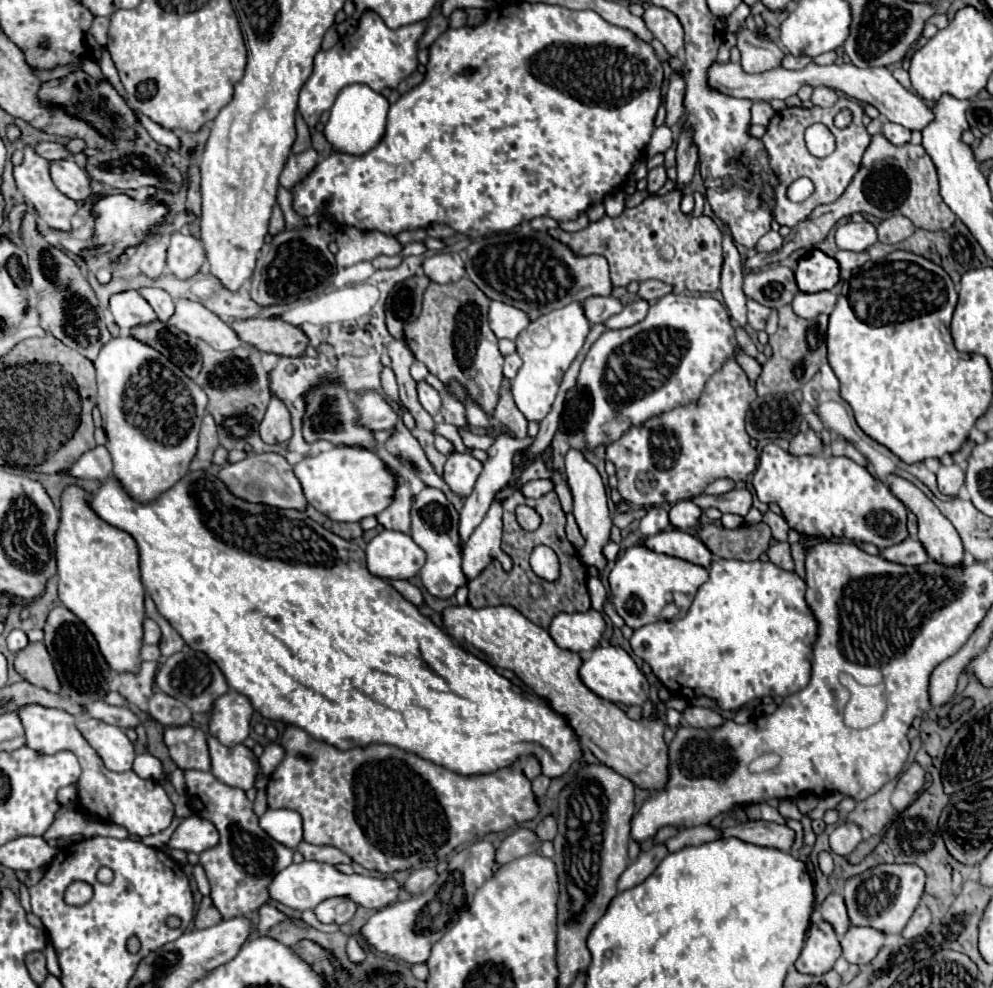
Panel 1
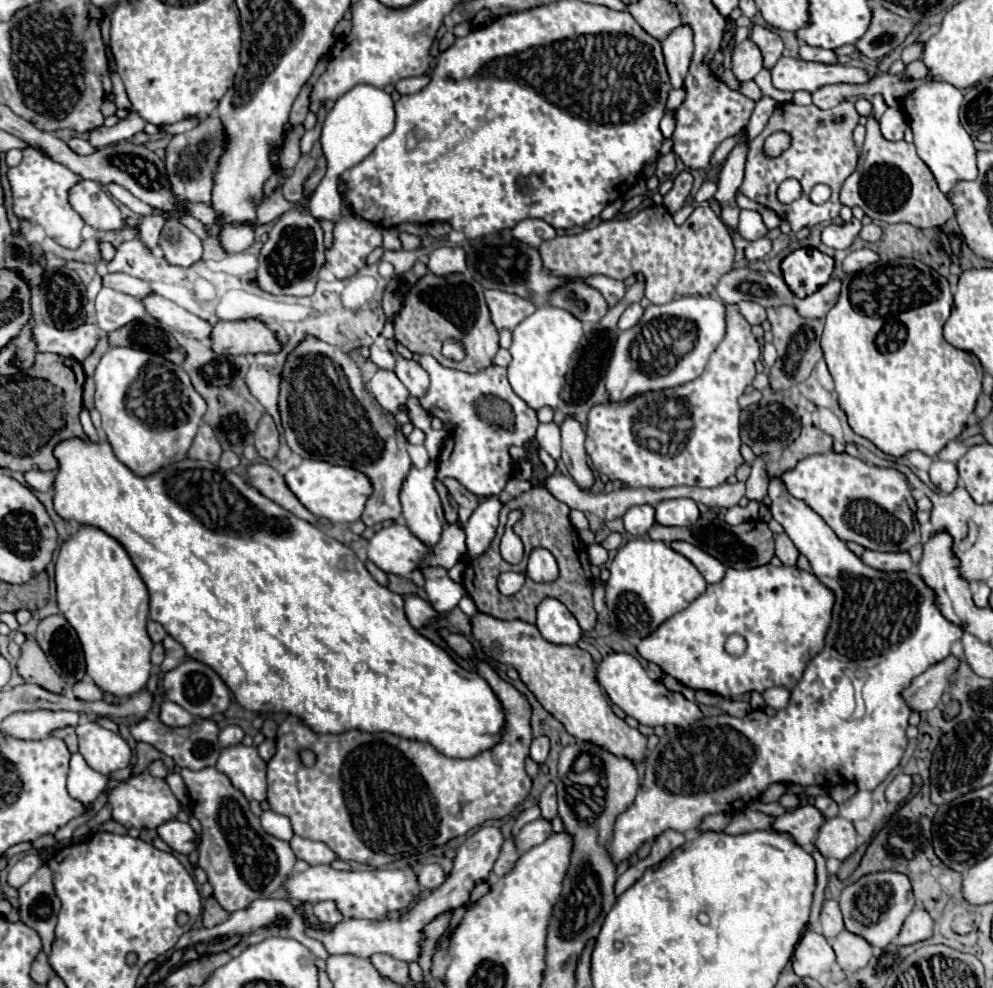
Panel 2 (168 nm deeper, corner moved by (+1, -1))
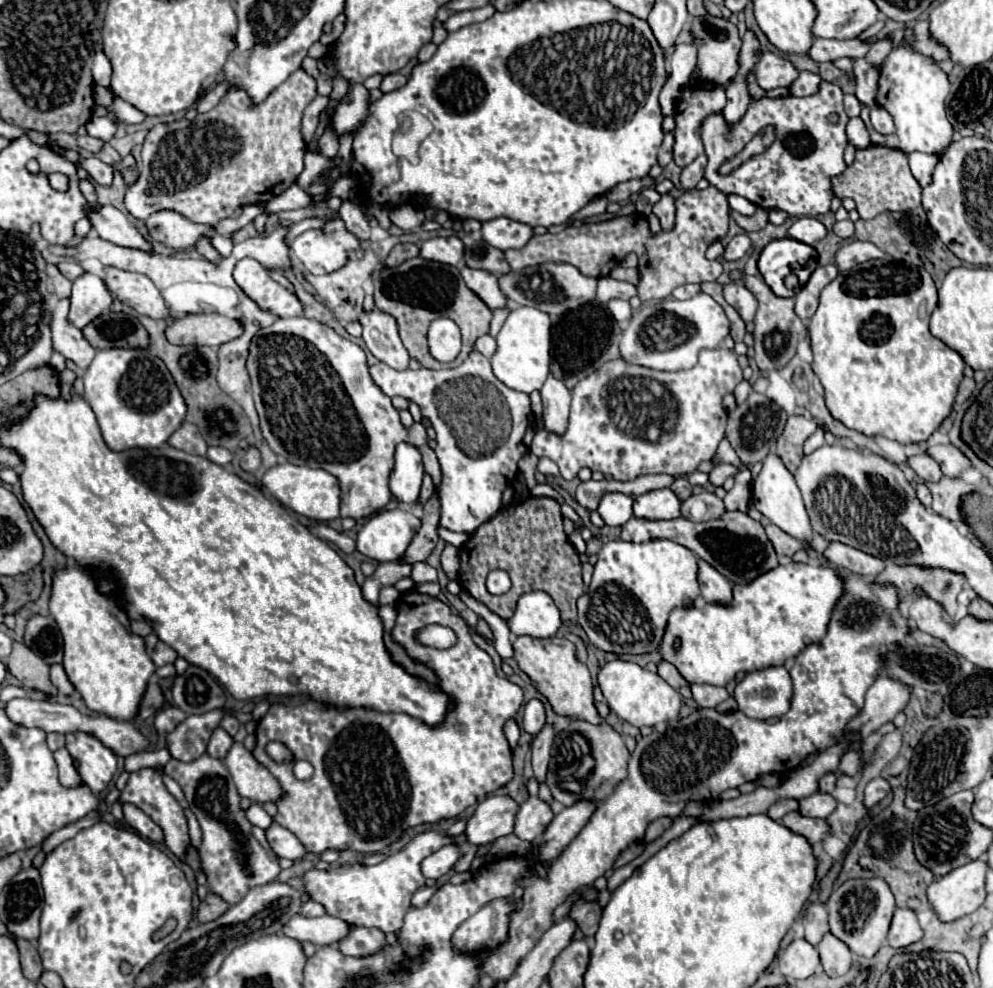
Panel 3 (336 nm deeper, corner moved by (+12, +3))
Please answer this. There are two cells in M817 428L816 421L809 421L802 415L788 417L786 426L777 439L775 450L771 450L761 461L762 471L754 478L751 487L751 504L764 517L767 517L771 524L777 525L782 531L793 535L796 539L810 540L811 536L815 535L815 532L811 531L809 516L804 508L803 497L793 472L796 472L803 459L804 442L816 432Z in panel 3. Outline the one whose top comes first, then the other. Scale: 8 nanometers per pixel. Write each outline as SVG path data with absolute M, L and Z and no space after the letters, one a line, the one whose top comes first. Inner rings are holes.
M802 415L788 417L782 434L777 439L775 452L781 456L782 461L791 472L796 472L803 459L802 447L804 442L816 432L816 421L809 421Z
M771 450L761 464L762 471L754 478L751 487L751 504L767 517L771 524L777 525L788 535L793 535L796 539L810 540L815 532L811 531L809 516L793 472L786 468L781 456L775 450Z

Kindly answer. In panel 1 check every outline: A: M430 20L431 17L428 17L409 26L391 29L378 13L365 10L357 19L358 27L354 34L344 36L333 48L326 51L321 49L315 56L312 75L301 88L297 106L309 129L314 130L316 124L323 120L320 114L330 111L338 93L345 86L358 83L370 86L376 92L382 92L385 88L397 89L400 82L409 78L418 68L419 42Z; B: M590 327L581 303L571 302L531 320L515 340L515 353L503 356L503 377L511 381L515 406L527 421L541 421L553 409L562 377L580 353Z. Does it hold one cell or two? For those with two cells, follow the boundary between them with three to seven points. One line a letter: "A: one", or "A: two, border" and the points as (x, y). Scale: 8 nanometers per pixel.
A: one
B: two, border (515, 353), (521, 360), (521, 364), (511, 380)

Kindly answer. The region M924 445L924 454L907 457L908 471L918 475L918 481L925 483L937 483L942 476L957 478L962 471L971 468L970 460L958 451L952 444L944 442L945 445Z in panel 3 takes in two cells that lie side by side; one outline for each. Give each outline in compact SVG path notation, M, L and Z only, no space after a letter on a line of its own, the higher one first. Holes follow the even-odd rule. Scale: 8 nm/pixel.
M928 442L924 445L924 453L936 460L943 476L957 478L962 471L971 468L970 460L952 444L944 442L945 445L930 445L931 443Z
M917 454L911 457L907 457L908 461L906 461L908 471L912 473L912 469L914 469L914 473L918 475L918 481L923 481L925 483L937 483L939 479L942 478L943 474L936 463L935 459L931 459L929 455Z

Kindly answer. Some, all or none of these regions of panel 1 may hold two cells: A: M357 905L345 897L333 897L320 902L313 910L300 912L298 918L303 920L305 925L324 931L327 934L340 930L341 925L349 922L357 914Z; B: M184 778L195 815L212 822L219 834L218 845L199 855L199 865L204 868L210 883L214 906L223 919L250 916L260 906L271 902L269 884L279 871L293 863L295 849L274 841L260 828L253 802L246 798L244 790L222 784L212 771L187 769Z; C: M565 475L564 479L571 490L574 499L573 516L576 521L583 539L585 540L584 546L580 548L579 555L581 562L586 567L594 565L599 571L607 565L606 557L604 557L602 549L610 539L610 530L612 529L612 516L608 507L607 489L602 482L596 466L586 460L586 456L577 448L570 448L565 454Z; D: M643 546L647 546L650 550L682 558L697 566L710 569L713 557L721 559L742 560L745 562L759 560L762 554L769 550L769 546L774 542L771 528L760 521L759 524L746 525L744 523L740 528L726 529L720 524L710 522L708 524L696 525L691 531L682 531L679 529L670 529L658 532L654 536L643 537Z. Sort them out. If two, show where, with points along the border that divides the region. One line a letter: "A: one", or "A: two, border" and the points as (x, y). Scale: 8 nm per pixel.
A: two, border (313, 910), (313, 913), (320, 921), (335, 923), (338, 926)
B: one
C: one
D: two, border (690, 531), (703, 543), (713, 556)

